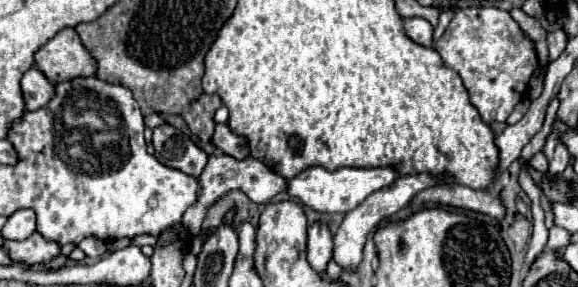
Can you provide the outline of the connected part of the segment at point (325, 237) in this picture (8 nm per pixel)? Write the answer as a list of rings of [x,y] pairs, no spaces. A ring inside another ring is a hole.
[[[314,221],[308,227],[308,261],[316,271],[324,271],[332,257],[332,233],[326,223]]]

